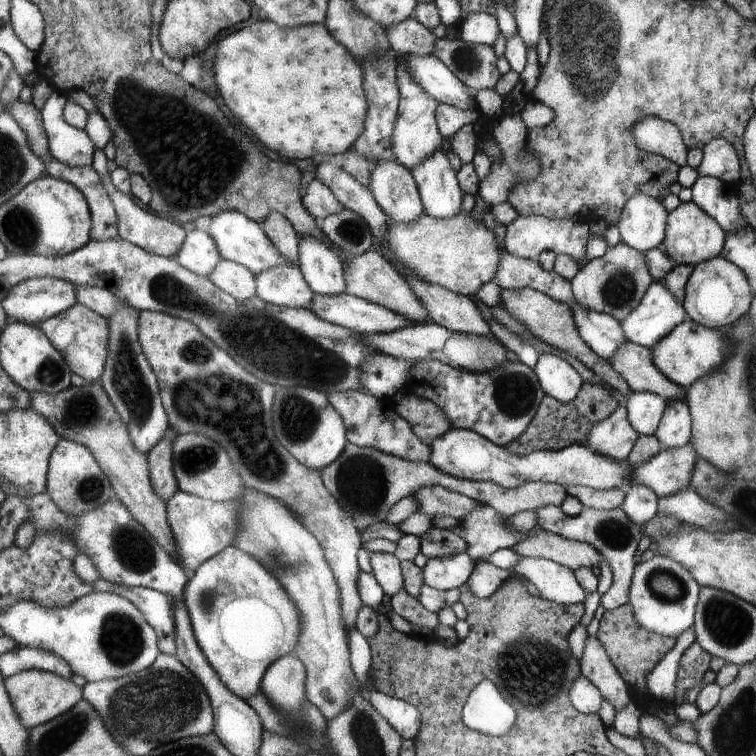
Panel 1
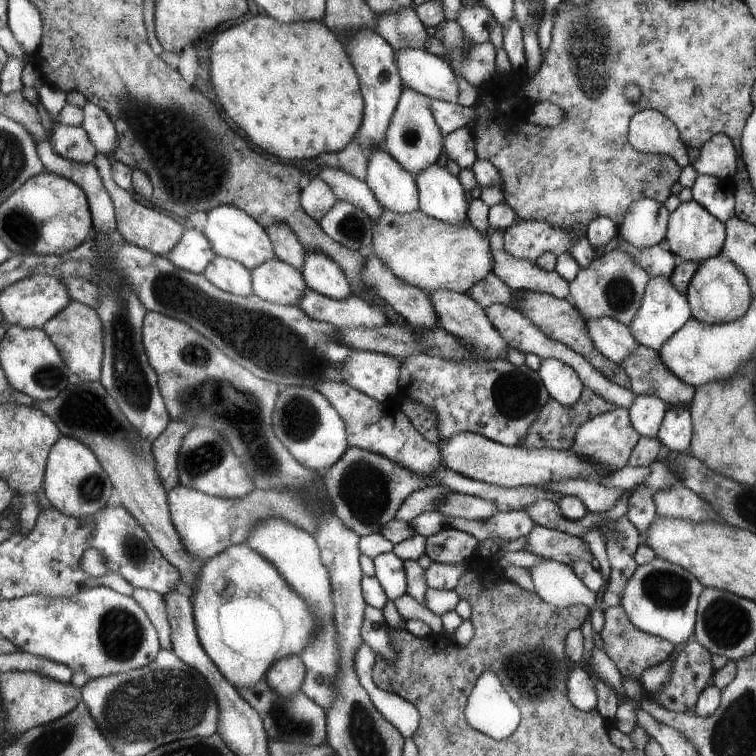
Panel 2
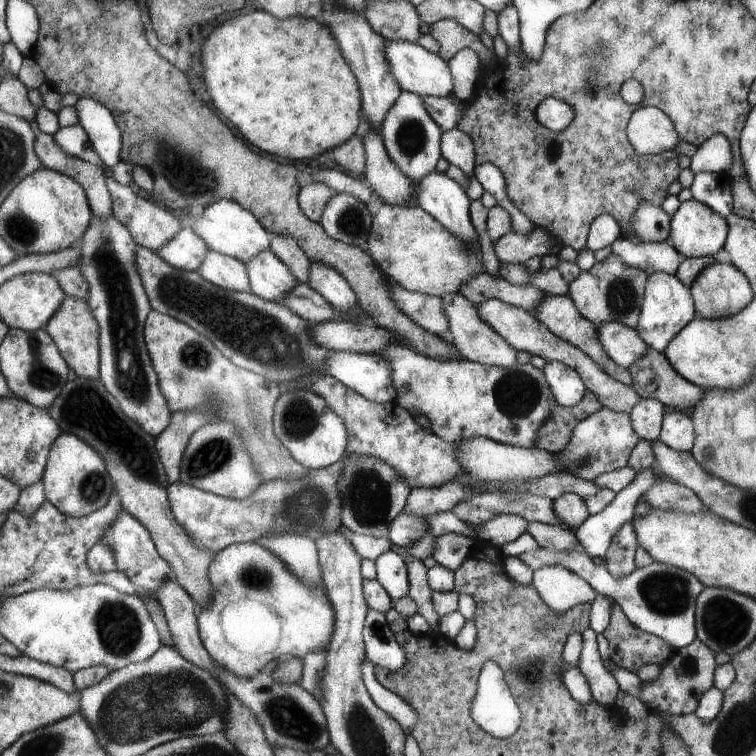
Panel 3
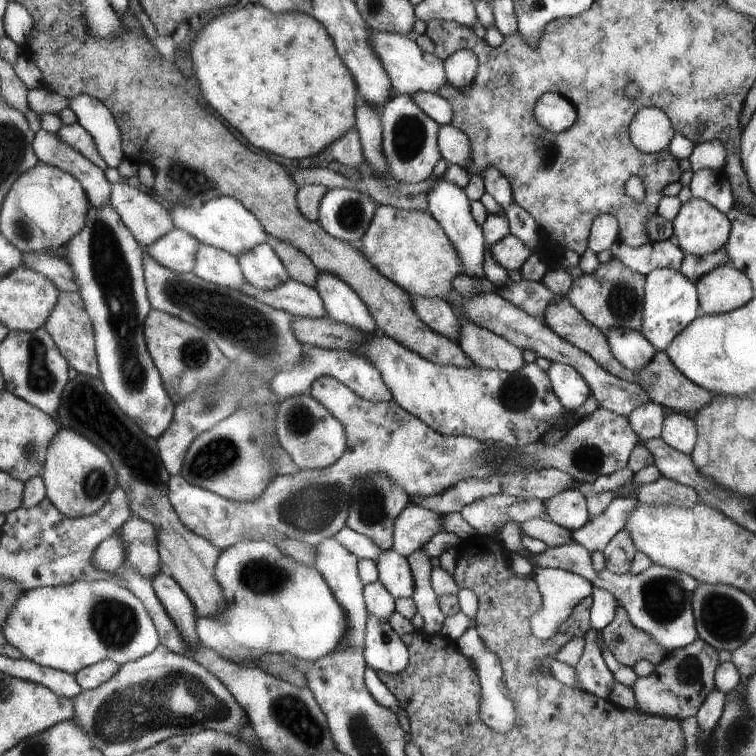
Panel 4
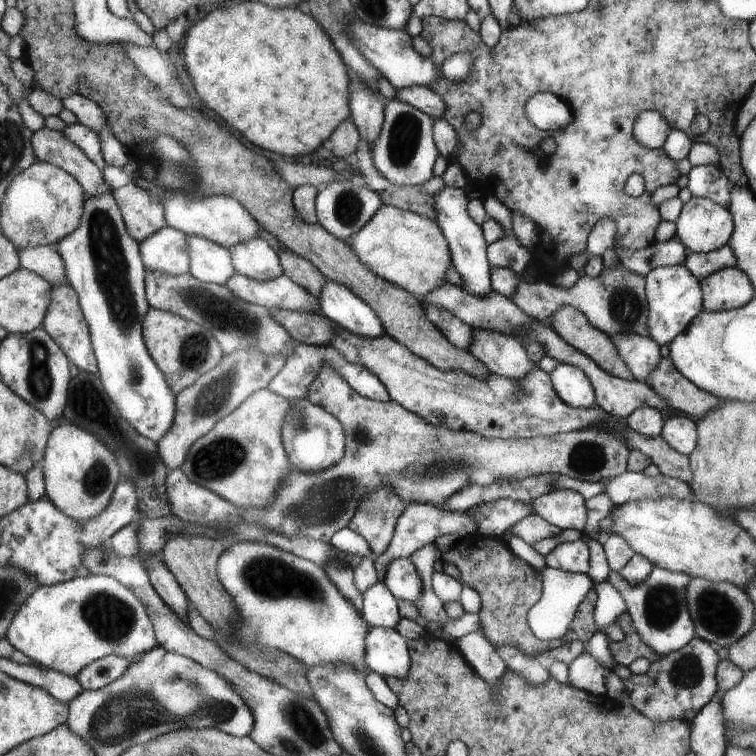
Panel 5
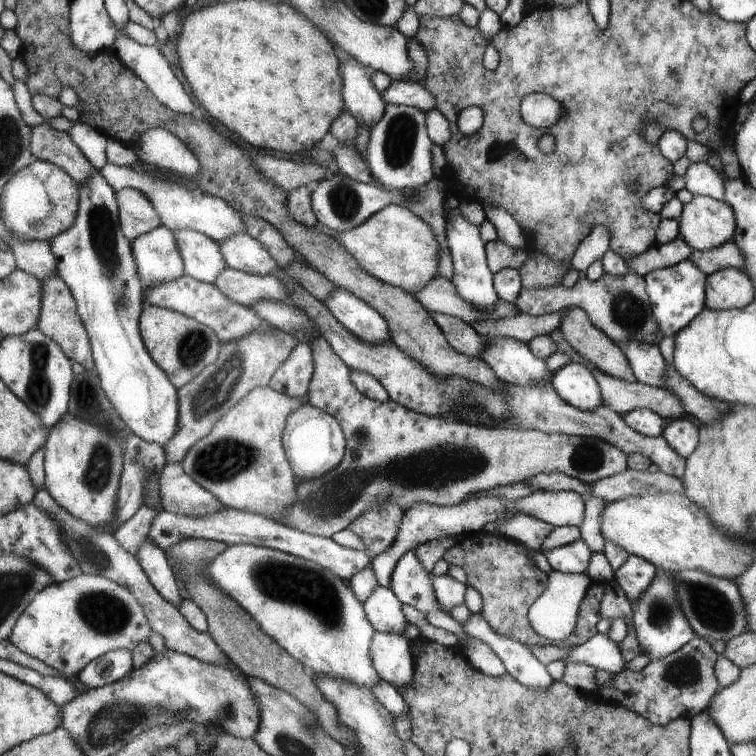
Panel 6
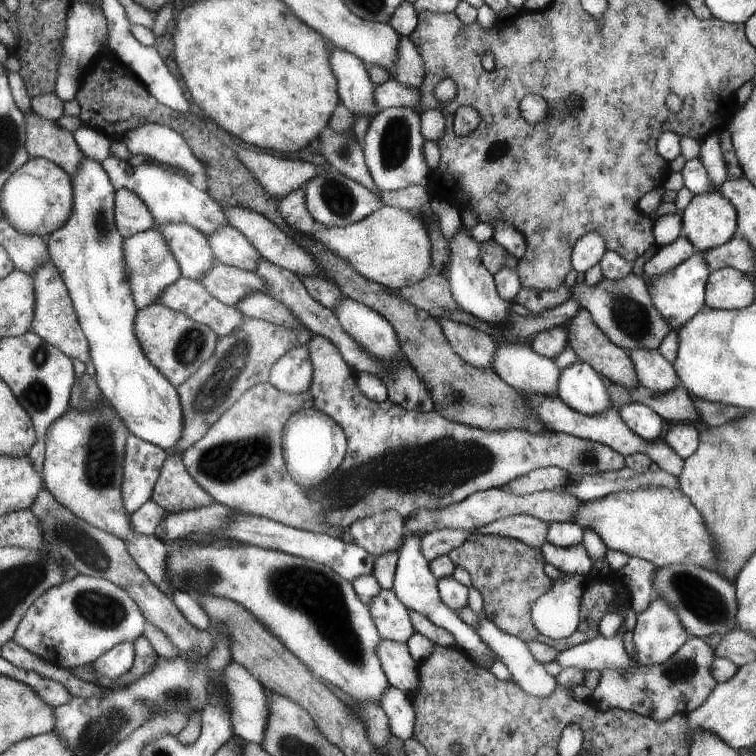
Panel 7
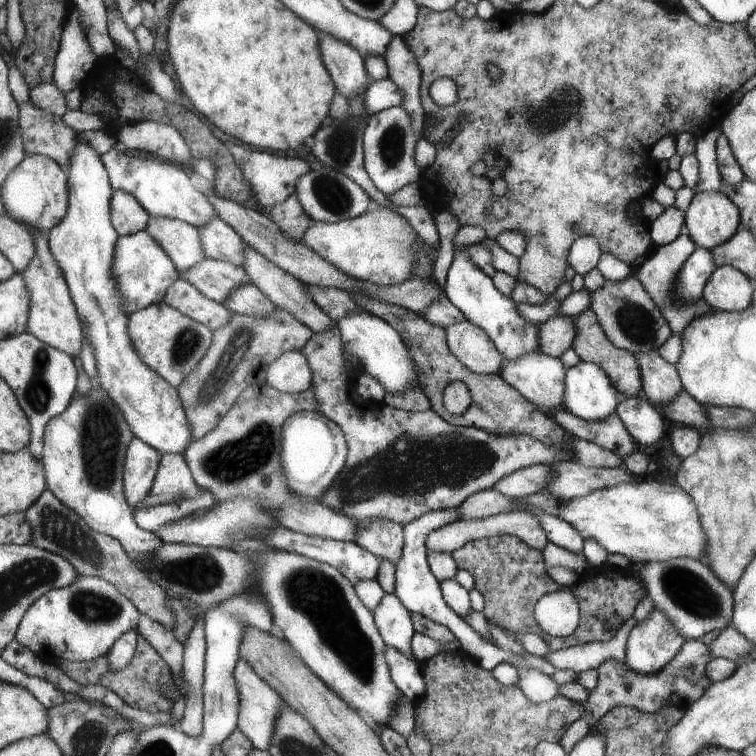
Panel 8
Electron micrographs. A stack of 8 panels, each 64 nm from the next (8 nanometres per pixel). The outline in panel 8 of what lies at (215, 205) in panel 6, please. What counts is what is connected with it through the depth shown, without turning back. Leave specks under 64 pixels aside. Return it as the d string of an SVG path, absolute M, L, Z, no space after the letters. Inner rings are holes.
M116 146L103 156L103 161L109 172L113 189L131 194L148 215L173 218L191 224L195 228L204 226L211 218L216 218L212 204L209 204L206 197L189 184L189 178L181 170L179 163L133 158L128 155L124 154L120 146Z

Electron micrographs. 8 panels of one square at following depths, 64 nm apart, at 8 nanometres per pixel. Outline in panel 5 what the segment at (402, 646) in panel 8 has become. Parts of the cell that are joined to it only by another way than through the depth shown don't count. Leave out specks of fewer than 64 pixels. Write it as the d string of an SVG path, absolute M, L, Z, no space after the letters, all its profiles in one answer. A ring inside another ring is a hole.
M374 582L363 592L364 602L360 615L367 625L377 625L383 628L394 628L398 613L397 599L381 582Z

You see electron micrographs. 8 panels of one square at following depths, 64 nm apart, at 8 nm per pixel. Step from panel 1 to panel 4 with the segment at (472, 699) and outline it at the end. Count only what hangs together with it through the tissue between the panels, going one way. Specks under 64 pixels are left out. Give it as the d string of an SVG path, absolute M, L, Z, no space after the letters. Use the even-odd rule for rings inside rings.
M471 623L452 643L452 646L458 649L459 654L465 655L472 660L473 669L477 673L479 680L479 704L478 704L478 718L487 728L495 732L505 734L513 725L516 719L514 707L509 698L508 688L505 686L503 680L502 666L500 660L489 652L479 635L476 633L474 623Z

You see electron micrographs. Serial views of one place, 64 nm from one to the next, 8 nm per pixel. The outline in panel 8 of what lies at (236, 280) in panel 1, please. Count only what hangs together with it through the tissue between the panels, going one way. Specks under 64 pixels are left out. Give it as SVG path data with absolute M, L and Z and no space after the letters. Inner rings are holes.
M149 215L143 231L157 241L161 250L169 256L169 260L172 260L172 264L180 272L185 272L187 268L206 258L201 250L197 229L191 224L173 218Z

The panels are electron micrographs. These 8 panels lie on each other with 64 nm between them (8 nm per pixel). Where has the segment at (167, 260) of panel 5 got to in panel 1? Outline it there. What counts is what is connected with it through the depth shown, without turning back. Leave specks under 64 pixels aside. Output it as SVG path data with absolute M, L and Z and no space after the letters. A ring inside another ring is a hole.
M197 229L185 235L180 250L174 257L179 264L199 276L207 277L220 262L216 242L208 232Z

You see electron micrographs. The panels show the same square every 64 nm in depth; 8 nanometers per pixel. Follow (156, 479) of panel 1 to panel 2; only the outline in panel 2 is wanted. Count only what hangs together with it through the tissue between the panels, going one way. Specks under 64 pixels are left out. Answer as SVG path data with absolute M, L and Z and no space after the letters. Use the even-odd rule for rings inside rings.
M170 420L165 430L150 444L156 462L156 477L167 491L180 482L177 472L177 451L184 434L191 428L193 428L192 425L183 421L171 422Z

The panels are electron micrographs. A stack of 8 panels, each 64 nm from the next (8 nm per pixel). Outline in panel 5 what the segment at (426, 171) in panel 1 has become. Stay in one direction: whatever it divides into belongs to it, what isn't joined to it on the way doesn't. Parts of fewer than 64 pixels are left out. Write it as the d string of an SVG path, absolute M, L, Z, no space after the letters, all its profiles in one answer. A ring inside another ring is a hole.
M443 185L433 195L433 208L436 223L441 228L448 243L453 270L459 274L463 289L466 293L476 297L488 295L491 291L491 268L487 257L487 242L482 228L469 217L465 204L468 198L460 186Z

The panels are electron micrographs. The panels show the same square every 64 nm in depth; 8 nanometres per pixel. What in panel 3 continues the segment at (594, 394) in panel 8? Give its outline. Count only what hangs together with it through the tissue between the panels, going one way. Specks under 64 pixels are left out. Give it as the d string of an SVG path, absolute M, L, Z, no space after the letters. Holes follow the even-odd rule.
M546 361L541 370L557 404L570 407L580 402L586 388L576 369L557 361Z

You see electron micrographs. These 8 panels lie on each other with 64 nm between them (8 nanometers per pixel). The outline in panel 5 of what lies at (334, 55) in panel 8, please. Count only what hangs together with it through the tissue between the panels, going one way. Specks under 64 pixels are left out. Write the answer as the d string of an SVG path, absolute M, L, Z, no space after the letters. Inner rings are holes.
M355 80L349 84L349 92L352 123L371 150L380 133L385 101L375 91Z

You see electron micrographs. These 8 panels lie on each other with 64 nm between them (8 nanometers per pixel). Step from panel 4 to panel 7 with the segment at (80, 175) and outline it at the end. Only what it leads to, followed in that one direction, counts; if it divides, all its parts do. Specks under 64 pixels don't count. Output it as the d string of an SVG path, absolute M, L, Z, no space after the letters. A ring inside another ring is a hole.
M37 112L25 114L27 148L32 157L43 157L64 168L71 176L77 174L85 155L74 132L59 126L58 120L43 118Z

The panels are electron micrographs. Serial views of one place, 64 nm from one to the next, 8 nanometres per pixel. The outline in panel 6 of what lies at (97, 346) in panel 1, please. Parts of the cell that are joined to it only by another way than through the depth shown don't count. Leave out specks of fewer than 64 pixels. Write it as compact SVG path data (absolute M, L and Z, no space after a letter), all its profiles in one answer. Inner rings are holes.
M53 275L43 280L44 304L40 316L39 327L47 336L50 336L57 344L64 348L72 361L81 364L85 370L96 372L96 360L94 359L92 340L84 320L81 318L78 304L72 288L59 275Z

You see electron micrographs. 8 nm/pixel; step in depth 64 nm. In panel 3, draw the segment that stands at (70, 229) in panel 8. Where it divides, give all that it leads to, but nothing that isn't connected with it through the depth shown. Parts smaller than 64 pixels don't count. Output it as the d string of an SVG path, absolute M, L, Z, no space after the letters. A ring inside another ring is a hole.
M116 216L103 220L93 217L88 231L79 240L82 248L82 259L79 268L90 284L88 292L89 306L100 324L101 347L101 380L113 396L117 397L120 408L133 422L136 422L146 433L156 437L171 422L172 412L168 408L168 401L160 391L159 377L152 367L151 357L148 355L147 345L144 343L144 320L151 310L148 297L134 263L136 243Z

